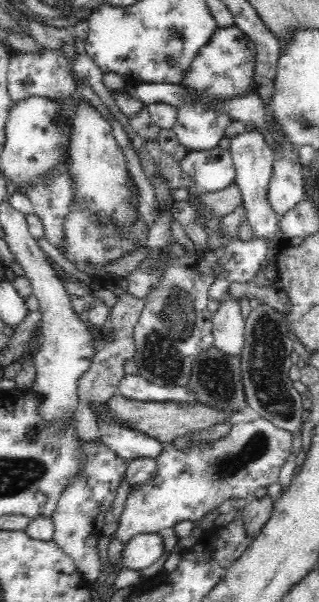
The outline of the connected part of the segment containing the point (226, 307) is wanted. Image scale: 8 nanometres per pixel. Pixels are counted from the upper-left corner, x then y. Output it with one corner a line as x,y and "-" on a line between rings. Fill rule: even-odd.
224,298
221,302
213,317
213,346
228,356
240,357
245,343
245,322
239,300

